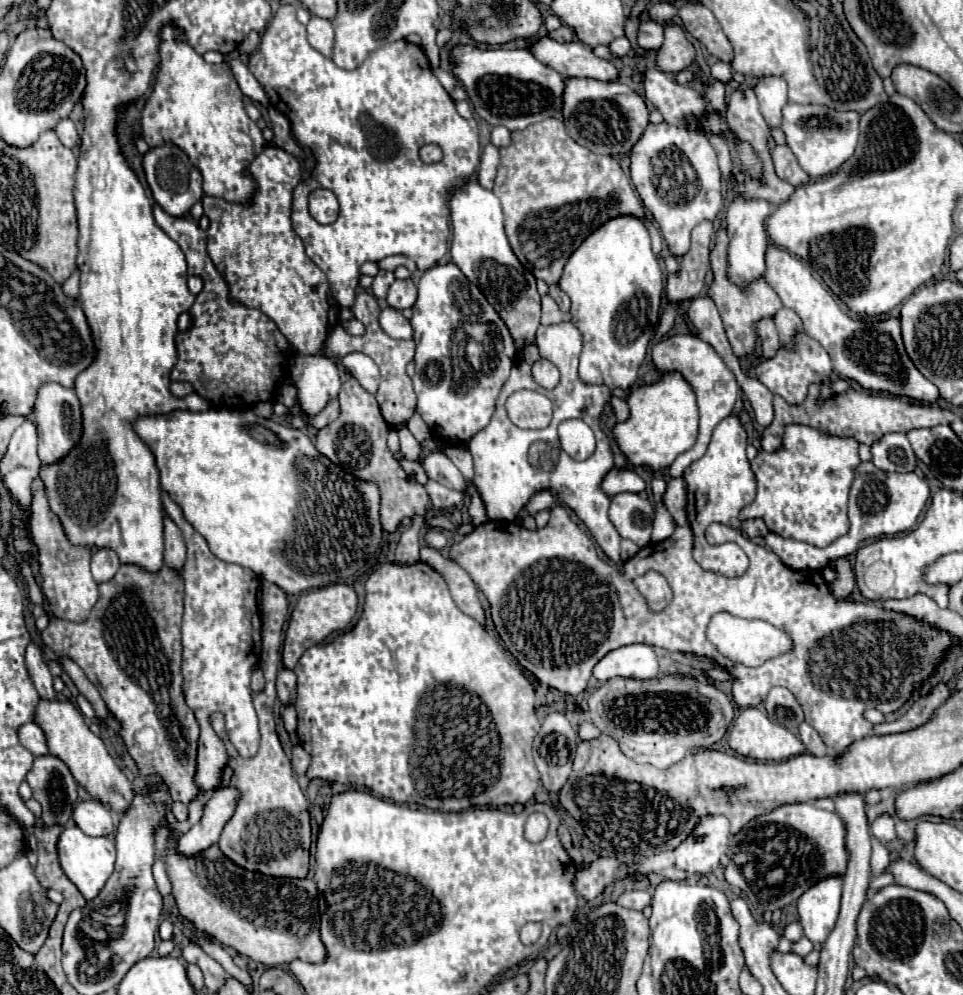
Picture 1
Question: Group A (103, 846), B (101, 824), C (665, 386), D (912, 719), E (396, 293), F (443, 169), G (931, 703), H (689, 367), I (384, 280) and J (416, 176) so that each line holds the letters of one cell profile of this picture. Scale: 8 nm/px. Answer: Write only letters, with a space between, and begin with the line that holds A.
A
B
C
D G
E
F J
H
I

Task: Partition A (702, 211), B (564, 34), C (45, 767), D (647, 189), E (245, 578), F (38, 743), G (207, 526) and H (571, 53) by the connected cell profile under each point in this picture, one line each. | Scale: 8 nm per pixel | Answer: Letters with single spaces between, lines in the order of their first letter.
A D
B
C
E
F
G
H

